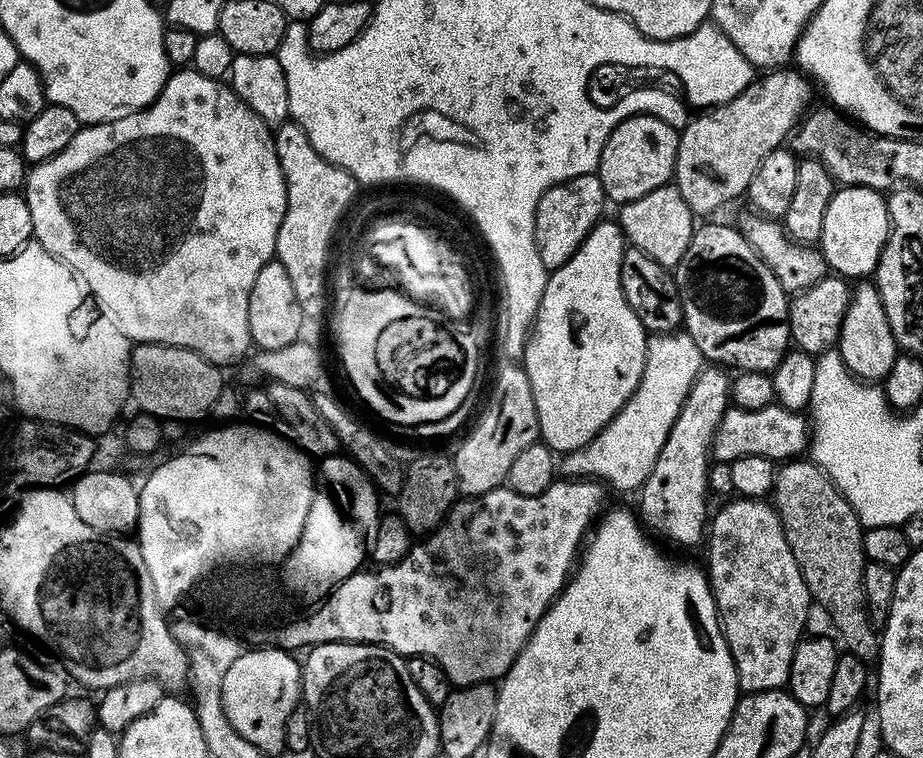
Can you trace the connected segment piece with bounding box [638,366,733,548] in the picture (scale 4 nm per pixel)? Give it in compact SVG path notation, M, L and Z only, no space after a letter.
M720 366L701 368L690 394L686 394L686 402L682 402L682 410L670 430L666 446L662 446L658 462L654 462L650 478L646 478L644 487L638 492L638 516L645 529L651 530L657 537L665 536L684 548L692 548L699 540L701 543L705 539L706 525L710 520L708 464L712 439L732 400L733 381L727 374Z

